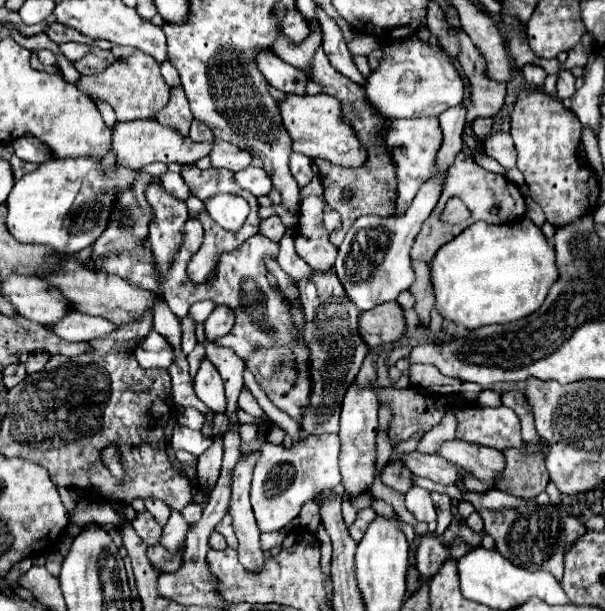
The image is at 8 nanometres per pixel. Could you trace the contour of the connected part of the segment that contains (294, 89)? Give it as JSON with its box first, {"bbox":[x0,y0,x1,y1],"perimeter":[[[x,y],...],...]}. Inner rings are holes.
{"bbox":[256,52,308,94],"perimeter":[[[268,52],[258,54],[256,64],[260,66],[260,72],[276,90],[284,94],[306,94],[308,76],[302,70],[288,66],[276,54],[268,54]]]}

